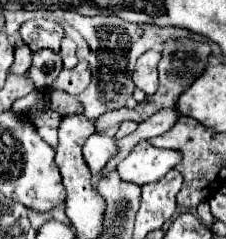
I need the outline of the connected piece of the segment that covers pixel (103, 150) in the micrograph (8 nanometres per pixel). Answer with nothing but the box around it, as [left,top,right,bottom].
[83,134,117,174]

